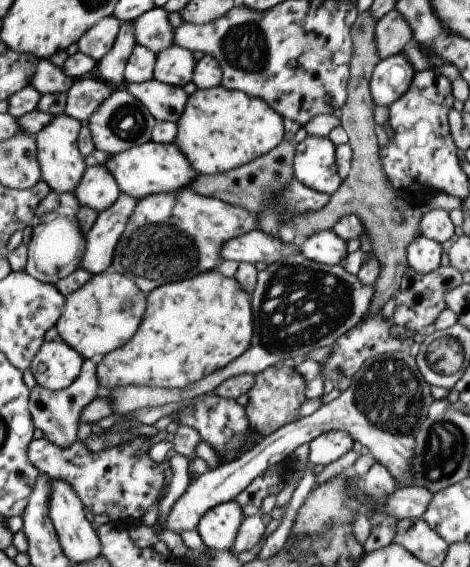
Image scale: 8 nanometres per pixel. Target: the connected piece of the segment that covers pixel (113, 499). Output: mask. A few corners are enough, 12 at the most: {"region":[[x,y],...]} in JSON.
{"region":[[136,434],[96,452],[32,439],[28,460],[118,529],[165,495],[168,459]]}

